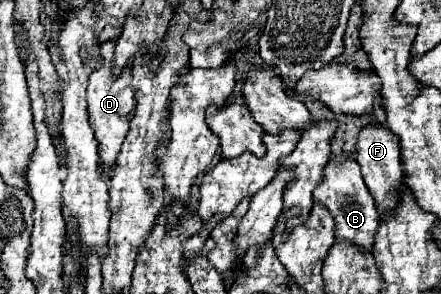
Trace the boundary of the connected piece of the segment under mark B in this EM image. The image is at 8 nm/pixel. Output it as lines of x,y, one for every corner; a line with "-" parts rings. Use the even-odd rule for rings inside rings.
339,154
327,162
327,166
323,170
323,180
313,190
313,198
329,208
329,212
335,220
335,238
337,240
351,240
365,250
373,248
373,238
379,228
379,212
375,208
375,200
371,196
369,188
363,182
361,168
353,156

